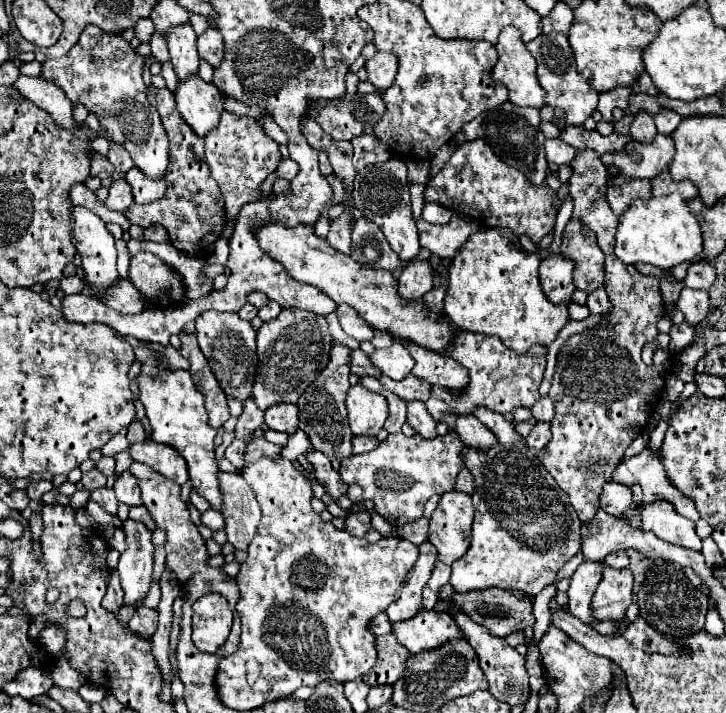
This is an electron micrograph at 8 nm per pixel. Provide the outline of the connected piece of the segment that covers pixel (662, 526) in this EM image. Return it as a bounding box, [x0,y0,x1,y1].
[642,500,700,550]

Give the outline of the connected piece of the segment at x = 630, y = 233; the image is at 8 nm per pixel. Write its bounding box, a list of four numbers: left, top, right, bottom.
[614,192,702,270]

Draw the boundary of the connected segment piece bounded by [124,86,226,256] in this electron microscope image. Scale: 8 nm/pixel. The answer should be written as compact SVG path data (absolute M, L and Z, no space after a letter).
M150 86L148 102L156 106L170 140L170 166L166 172L168 192L162 200L150 204L142 204L142 206L132 204L124 212L124 216L130 220L130 224L138 224L142 228L148 228L152 224L162 224L168 230L172 246L176 246L186 254L206 256L208 246L212 246L222 234L222 228L226 224L226 214L224 214L224 198L220 194L220 188L210 176L210 168L204 160L204 140L200 140L192 132L192 128L182 120L174 102L174 94L168 88L158 90Z

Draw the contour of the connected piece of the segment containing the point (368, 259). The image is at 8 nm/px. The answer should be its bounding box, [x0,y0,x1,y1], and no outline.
[350,218,408,272]

